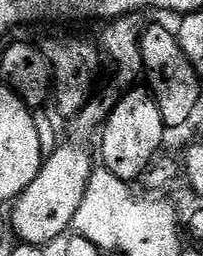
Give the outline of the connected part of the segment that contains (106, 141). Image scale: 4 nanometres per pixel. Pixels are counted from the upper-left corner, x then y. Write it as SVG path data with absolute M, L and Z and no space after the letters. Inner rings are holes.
M133 87L122 96L117 106L103 124L105 135L101 141L101 157L104 168L113 172L116 177L136 183L154 168L157 152L165 141L167 130L163 123L163 115L157 106L157 100L140 87Z

